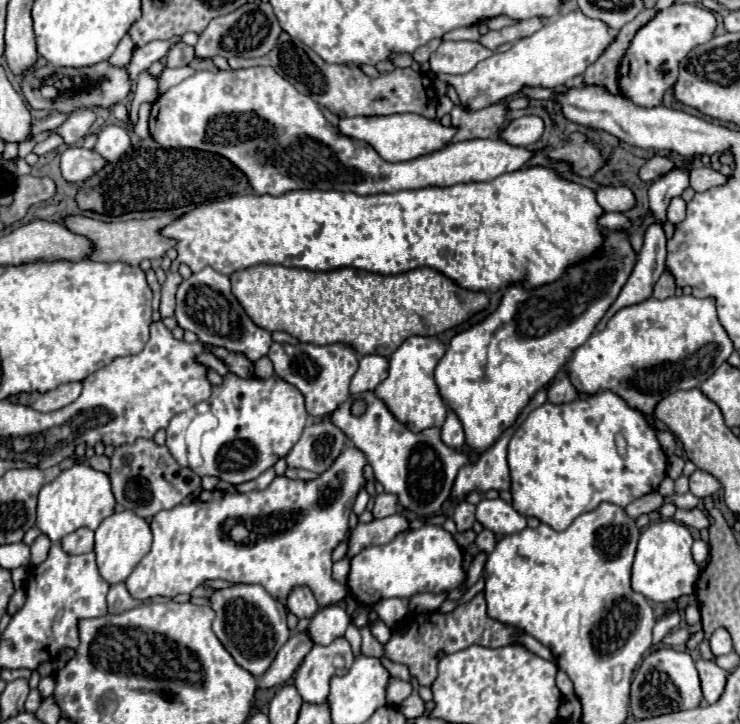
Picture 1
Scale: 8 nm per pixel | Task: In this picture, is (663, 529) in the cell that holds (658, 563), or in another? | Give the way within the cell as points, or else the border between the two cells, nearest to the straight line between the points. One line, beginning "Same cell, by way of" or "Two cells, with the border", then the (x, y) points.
Same cell, by way of (667, 547)

